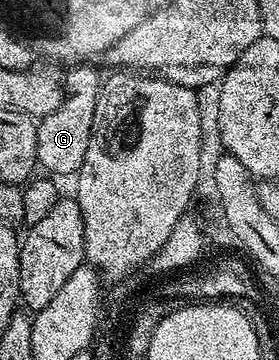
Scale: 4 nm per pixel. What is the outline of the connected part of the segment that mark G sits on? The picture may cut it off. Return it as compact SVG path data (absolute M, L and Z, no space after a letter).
M84 64L74 67L72 70L74 94L69 93L58 110L44 116L43 120L37 123L36 160L37 165L45 173L57 177L68 174L72 176L80 170L92 133L94 106L101 83L101 76L99 77L92 67Z

